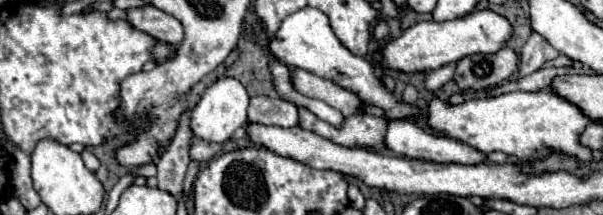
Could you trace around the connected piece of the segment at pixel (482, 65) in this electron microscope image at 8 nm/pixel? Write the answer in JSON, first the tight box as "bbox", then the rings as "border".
{"bbox":[455,47,517,89],"border":[[[503,47],[491,55],[469,55],[457,63],[455,81],[461,89],[489,89],[501,85],[517,69],[517,55],[511,47]]]}

